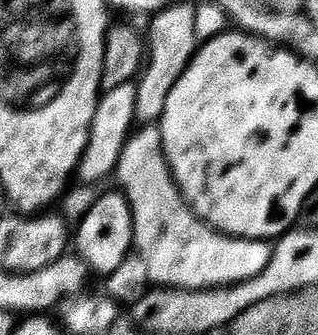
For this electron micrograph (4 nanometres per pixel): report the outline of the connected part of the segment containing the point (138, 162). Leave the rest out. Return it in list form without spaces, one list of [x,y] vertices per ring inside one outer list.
[[[157,127],[145,129],[146,140],[129,141],[128,147],[118,159],[116,180],[119,180],[121,191],[125,193],[131,206],[134,219],[134,243],[137,255],[144,258],[148,266],[150,283],[163,288],[187,288],[195,292],[205,288],[227,288],[229,284],[239,284],[251,280],[272,258],[274,249],[268,240],[242,240],[239,236],[226,236],[205,224],[197,216],[182,196],[182,191],[174,182],[170,166],[166,163],[166,155],[162,149],[162,133]]]

